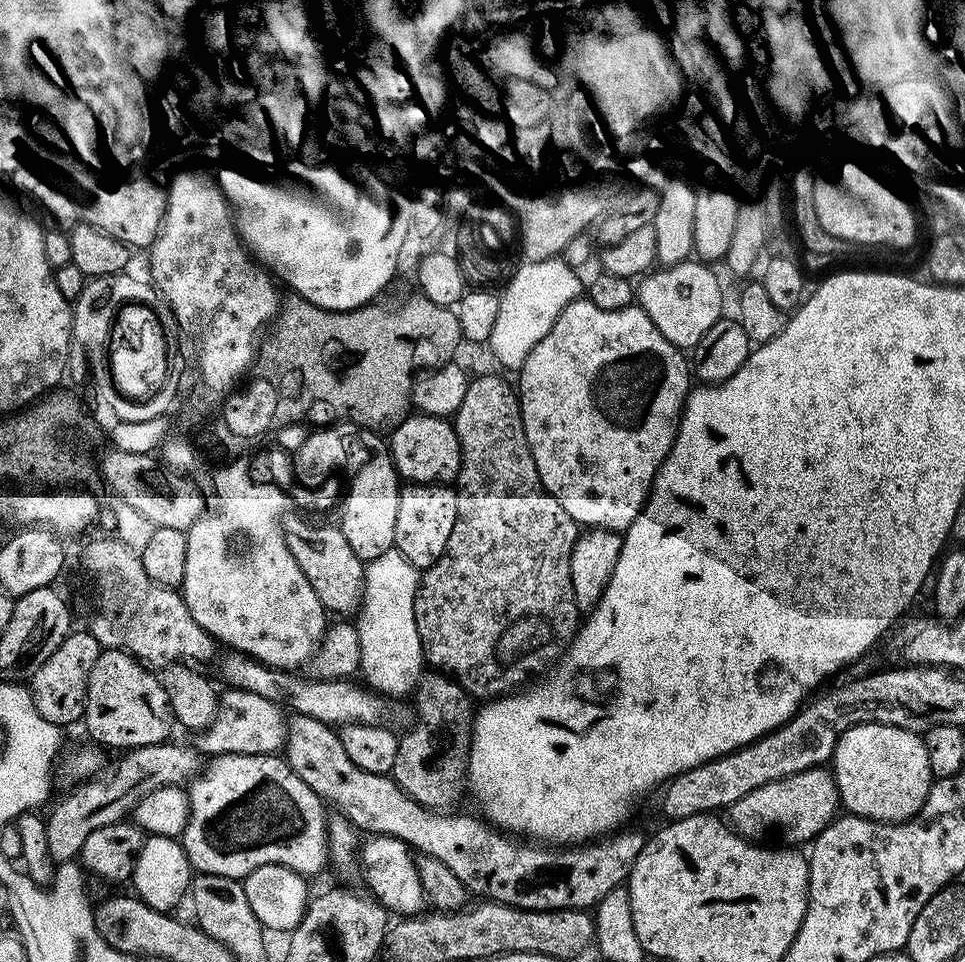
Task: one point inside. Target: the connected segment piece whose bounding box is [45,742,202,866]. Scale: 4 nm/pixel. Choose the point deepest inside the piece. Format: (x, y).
(104, 799)

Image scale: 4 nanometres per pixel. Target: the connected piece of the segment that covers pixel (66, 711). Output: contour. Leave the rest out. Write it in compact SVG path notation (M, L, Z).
M73 630L68 633L62 646L58 646L58 650L50 654L46 666L42 666L42 670L38 670L38 674L30 680L31 694L42 718L59 726L72 724L75 720L76 723L83 721L92 671L101 651L100 643L87 630Z

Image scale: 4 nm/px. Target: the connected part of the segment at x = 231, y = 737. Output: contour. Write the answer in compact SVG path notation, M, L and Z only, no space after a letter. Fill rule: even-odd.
M229 687L227 691L225 696L223 693L219 697L216 717L212 719L212 725L197 735L200 737L194 741L195 747L209 757L225 756L226 754L266 756L279 753L283 749L286 739L285 709L277 701L245 689Z

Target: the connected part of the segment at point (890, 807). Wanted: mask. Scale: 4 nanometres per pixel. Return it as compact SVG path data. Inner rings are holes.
M859 724L842 733L830 761L830 771L836 777L840 803L845 809L853 816L864 816L868 820L881 822L915 818L934 783L923 735L885 724Z

